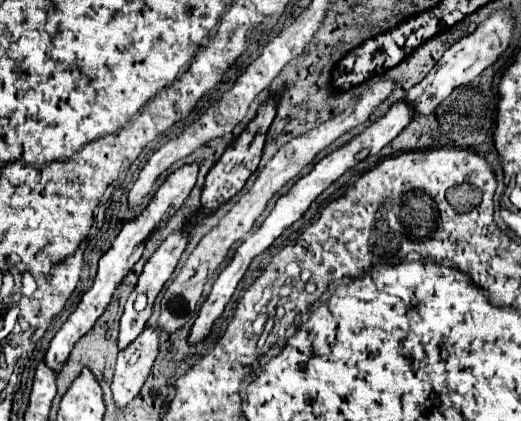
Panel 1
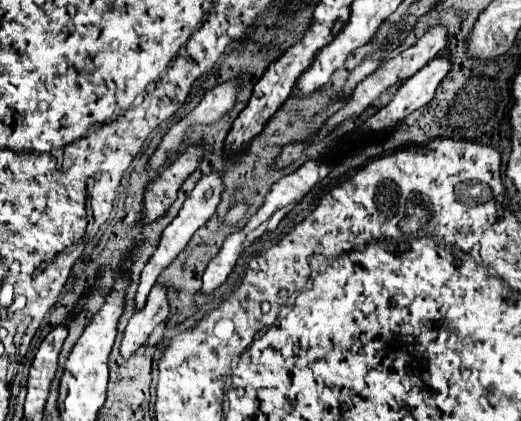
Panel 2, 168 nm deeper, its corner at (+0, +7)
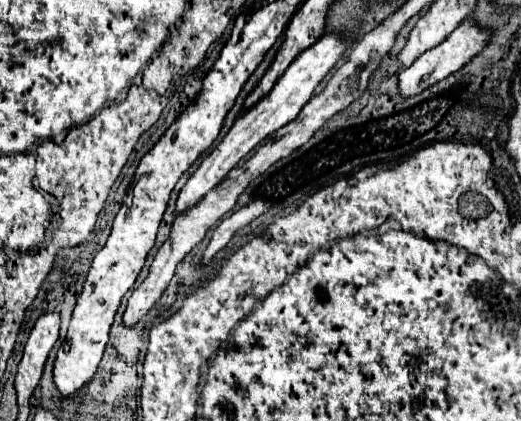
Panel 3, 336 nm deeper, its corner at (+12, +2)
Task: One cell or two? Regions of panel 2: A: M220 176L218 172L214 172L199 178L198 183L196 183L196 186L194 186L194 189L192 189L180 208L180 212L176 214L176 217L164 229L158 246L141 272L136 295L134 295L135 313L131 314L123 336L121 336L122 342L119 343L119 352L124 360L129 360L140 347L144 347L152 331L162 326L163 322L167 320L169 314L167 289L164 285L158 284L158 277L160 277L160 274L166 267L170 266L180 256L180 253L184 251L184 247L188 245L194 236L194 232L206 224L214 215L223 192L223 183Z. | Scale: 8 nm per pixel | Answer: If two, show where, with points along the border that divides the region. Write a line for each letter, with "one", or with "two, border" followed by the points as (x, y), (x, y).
A: two, border (157, 284), (147, 294), (145, 305), (135, 312)

